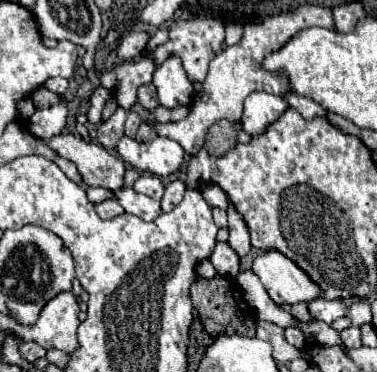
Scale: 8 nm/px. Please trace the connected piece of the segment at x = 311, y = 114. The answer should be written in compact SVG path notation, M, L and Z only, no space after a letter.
M288 93L286 101L290 103L290 107L294 107L296 111L300 111L304 115L304 119L326 117L326 111L316 101L312 101L310 97L304 97L304 95L298 95L298 93Z

